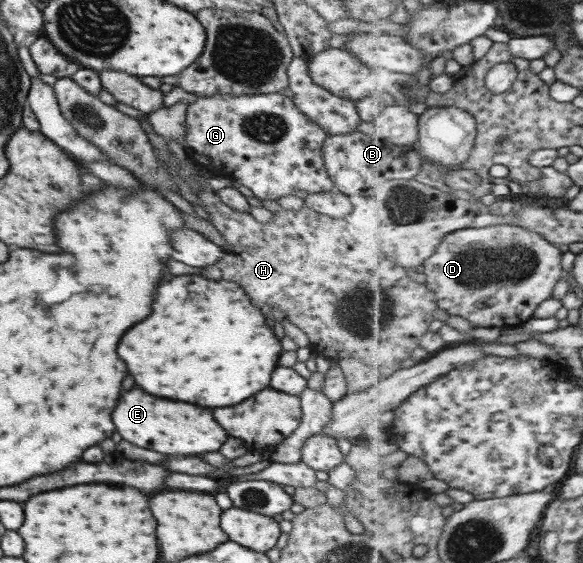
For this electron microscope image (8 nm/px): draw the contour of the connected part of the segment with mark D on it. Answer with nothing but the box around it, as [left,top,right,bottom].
[425,224,562,328]

